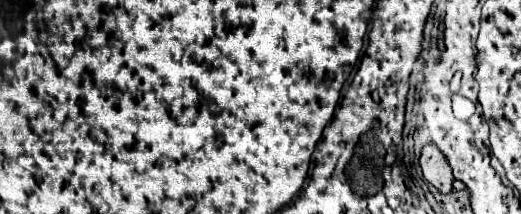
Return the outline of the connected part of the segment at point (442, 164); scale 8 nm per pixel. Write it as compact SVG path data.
M427 145L421 153L421 171L423 171L423 177L433 185L437 187L441 193L451 193L453 191L453 173L451 173L451 167L445 159L445 155L435 147L435 145Z

